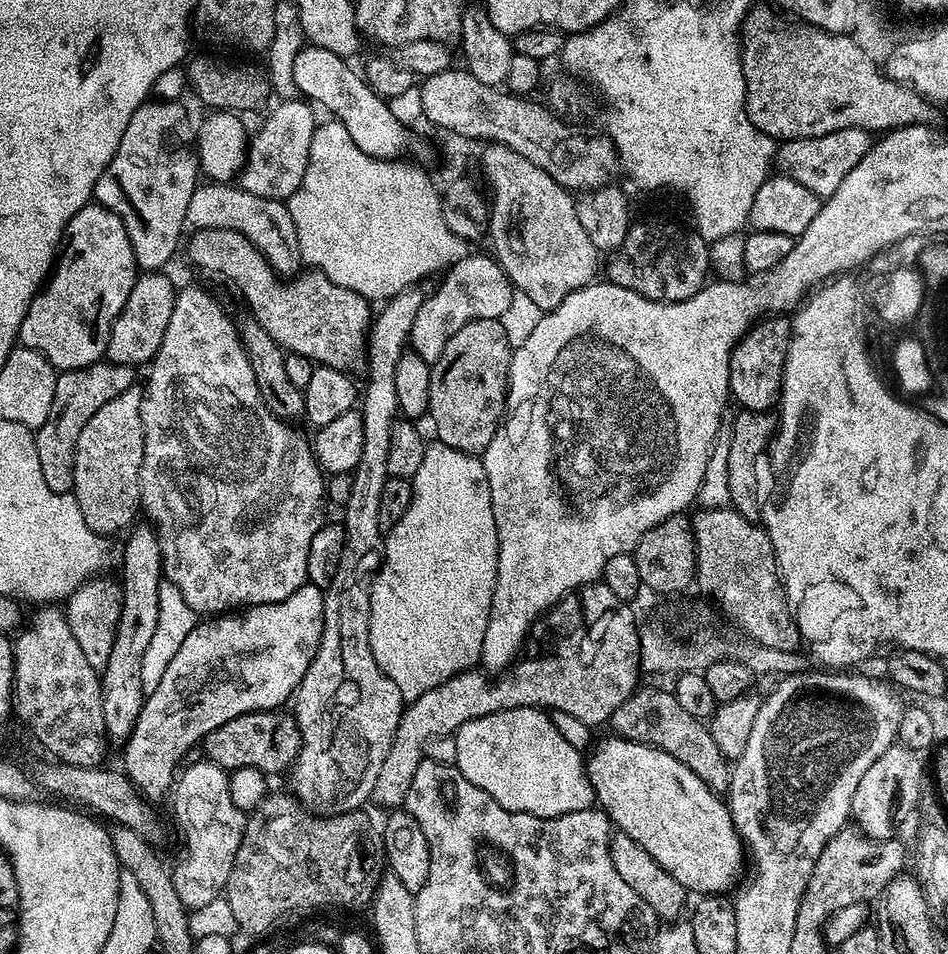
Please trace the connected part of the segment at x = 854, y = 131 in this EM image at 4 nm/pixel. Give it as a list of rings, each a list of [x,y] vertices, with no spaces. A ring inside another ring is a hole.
[[[847,128],[830,134],[822,134],[818,138],[802,138],[801,140],[785,140],[776,149],[774,168],[781,176],[794,178],[794,182],[802,182],[806,190],[810,190],[821,198],[826,198],[842,186],[842,178],[866,158],[872,148],[873,137],[865,128]]]

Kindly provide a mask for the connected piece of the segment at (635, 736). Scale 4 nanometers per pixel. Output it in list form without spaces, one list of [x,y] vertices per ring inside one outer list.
[[[641,687],[629,698],[628,703],[614,710],[610,728],[623,740],[645,744],[678,758],[682,766],[690,766],[690,770],[694,770],[694,774],[698,774],[698,778],[702,778],[702,782],[713,792],[727,793],[730,779],[729,760],[718,750],[718,745],[711,737],[709,725],[689,715],[672,690],[663,692],[660,688]]]

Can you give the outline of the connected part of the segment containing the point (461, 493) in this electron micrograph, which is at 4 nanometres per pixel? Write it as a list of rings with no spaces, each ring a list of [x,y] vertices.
[[[432,442],[425,447],[422,454],[422,466],[418,466],[418,474],[411,478],[412,497],[406,514],[402,514],[400,521],[387,533],[384,541],[384,558],[379,572],[372,577],[372,597],[370,598],[370,646],[372,657],[378,666],[398,686],[402,698],[411,702],[422,698],[426,690],[434,690],[442,682],[460,672],[467,672],[473,667],[472,663],[480,660],[482,638],[486,638],[486,622],[490,618],[490,606],[494,598],[494,586],[498,574],[498,530],[494,522],[494,510],[490,502],[490,482],[486,478],[484,461],[479,455],[470,452],[459,452],[450,446],[439,442]]]

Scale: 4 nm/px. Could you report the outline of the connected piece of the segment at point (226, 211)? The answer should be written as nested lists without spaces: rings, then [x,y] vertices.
[[[200,182],[190,194],[187,223],[193,229],[225,228],[242,234],[268,260],[281,278],[291,278],[301,271],[298,229],[290,218],[287,203],[274,198],[258,198],[232,182]]]

